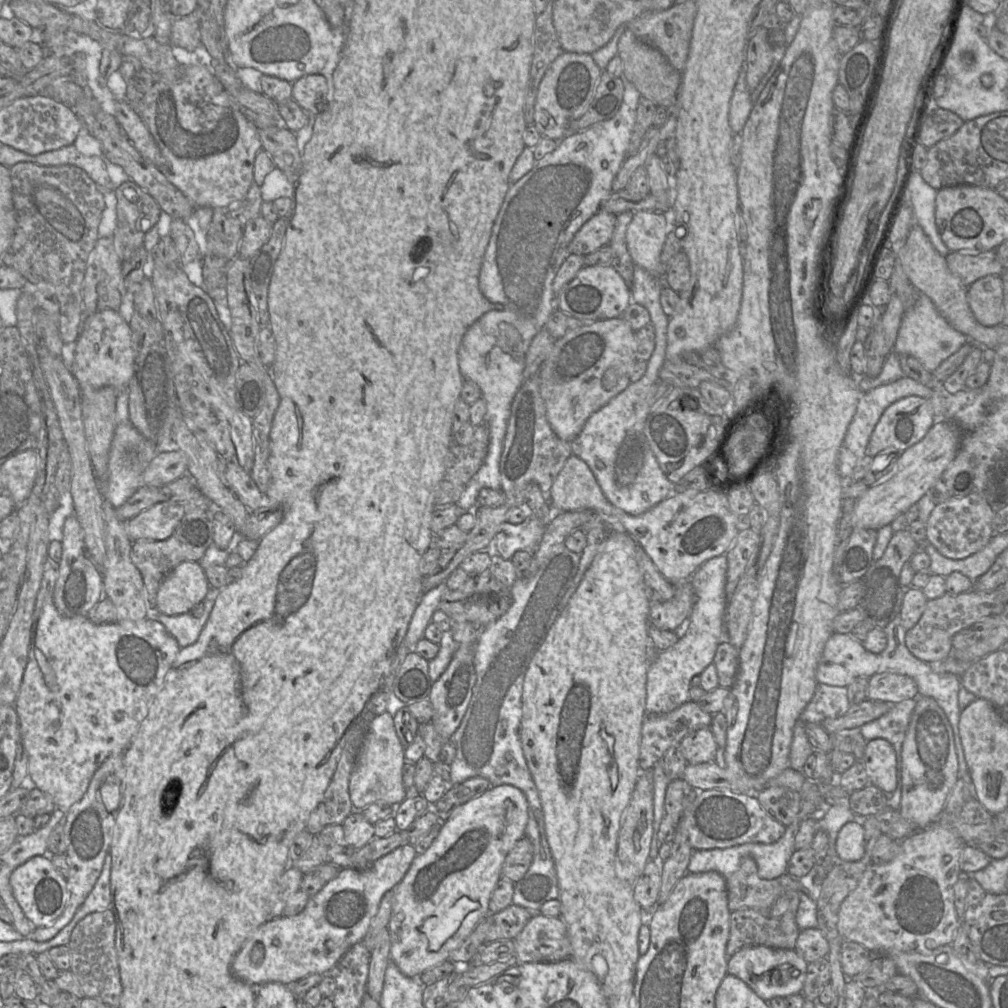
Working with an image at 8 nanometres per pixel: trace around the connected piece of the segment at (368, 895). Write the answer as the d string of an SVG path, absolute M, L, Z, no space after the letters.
M408 843L379 858L367 869L341 868L319 892L309 897L302 912L294 916L279 916L259 926L233 959L232 974L255 987L268 982L289 985L310 974L329 974L347 950L363 940L383 896L403 879L416 855L414 846Z

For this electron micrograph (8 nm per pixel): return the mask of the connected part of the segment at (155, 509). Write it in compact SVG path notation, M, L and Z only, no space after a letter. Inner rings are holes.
M159 502L124 522L129 539L165 540L174 532L184 515L184 508L176 502Z

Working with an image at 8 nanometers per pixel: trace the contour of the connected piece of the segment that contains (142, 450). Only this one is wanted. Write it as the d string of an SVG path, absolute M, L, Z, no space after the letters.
M118 423L111 442L108 459L108 476L101 485L102 495L115 509L123 505L140 487L142 474L157 455L156 445L146 440L131 424Z

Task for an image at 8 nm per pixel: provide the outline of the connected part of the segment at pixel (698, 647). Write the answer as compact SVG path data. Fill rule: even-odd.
M725 554L703 563L690 578L694 605L690 616L678 633L679 640L670 648L658 652L647 672L646 712L668 713L690 701L690 682L713 663L718 645L725 639L724 613L726 609L727 558Z

